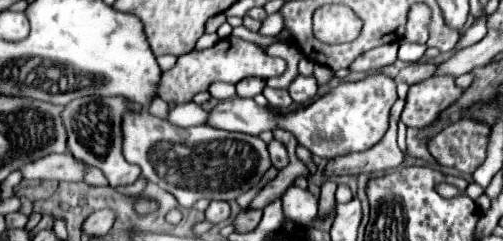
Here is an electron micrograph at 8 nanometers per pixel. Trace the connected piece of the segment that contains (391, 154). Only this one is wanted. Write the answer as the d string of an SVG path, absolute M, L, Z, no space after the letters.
M398 98L390 110L390 126L384 134L384 138L372 146L366 152L354 152L344 154L326 166L326 176L338 176L338 174L370 174L370 172L382 172L382 170L394 170L404 162L404 152L396 144L396 122L404 108L405 100Z

